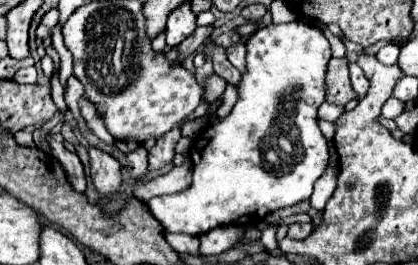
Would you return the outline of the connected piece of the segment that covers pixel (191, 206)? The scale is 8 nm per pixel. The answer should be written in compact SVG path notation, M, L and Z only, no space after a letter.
M291 21L285 25L269 25L259 29L249 41L247 41L247 73L243 73L243 81L239 85L239 99L235 103L235 107L231 109L231 113L205 129L205 137L197 137L195 139L195 147L191 149L191 161L193 161L193 183L187 191L175 193L175 195L163 195L163 197L153 197L149 199L149 211L153 213L153 217L165 227L165 231L169 233L189 233L189 235L203 235L215 227L221 225L237 225L243 223L243 219L247 219L247 225L257 225L259 221L263 221L271 211L283 209L283 207L293 207L301 201L307 201L313 193L313 185L315 181L325 173L327 169L327 139L325 135L319 131L317 127L317 105L321 105L325 101L325 71L327 71L327 63L331 59L331 47L329 41L325 39L325 35L321 31L317 31L317 27L303 23L303 21Z

